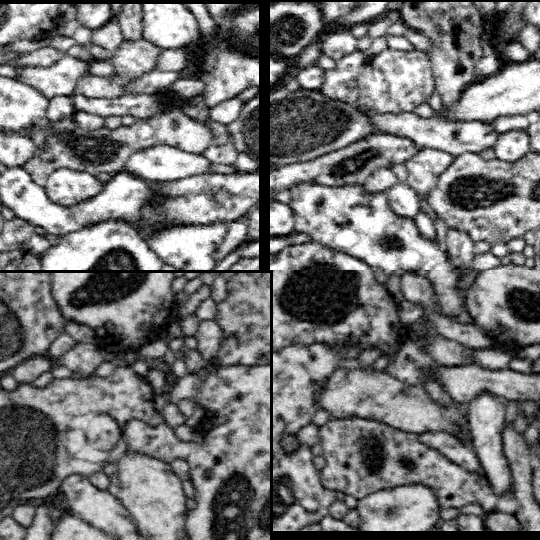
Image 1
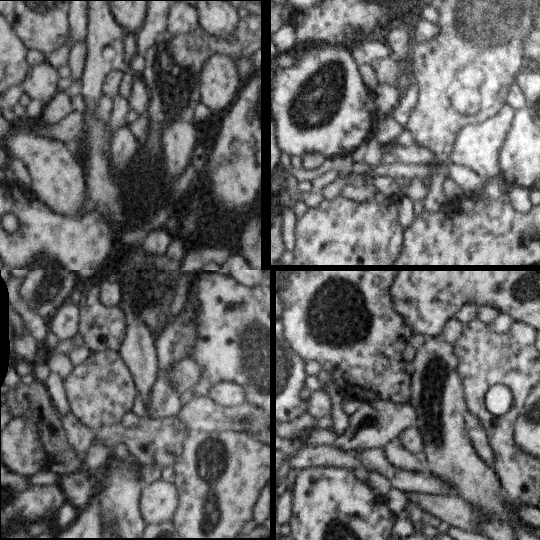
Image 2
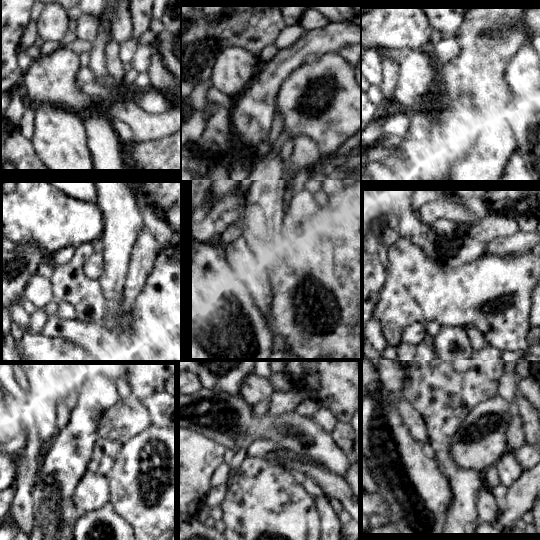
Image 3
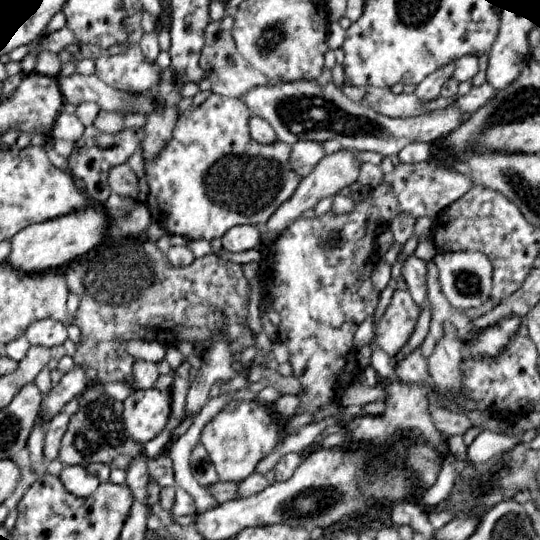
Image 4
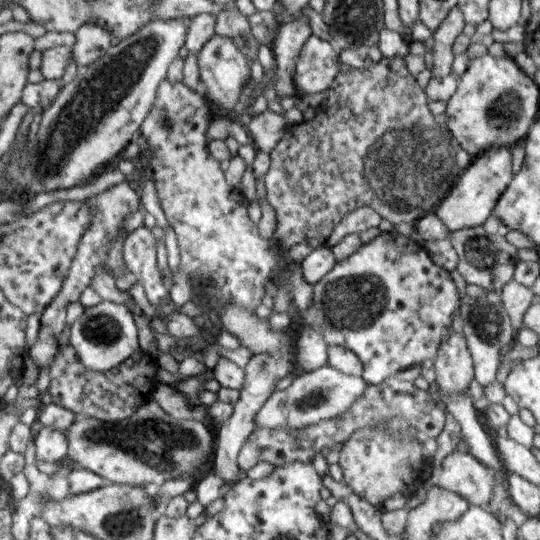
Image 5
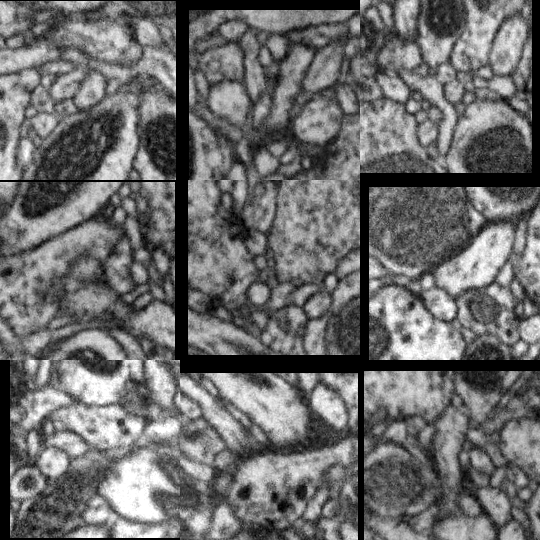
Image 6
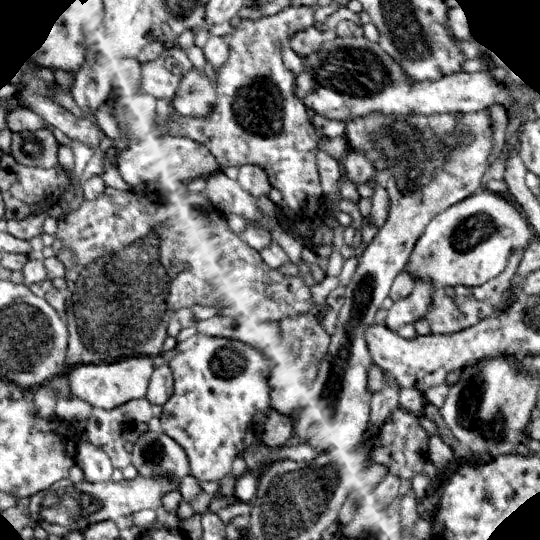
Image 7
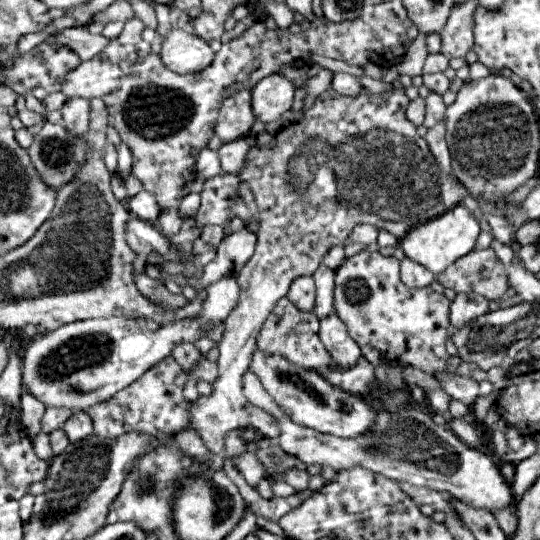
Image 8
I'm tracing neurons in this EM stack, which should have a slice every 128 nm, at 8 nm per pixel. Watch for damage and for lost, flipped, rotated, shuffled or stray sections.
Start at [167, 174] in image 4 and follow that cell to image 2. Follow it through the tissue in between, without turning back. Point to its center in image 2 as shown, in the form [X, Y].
[239, 341]

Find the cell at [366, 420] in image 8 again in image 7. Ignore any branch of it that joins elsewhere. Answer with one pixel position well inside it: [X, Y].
[427, 165]

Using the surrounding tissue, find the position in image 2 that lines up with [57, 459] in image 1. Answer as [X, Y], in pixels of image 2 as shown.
[496, 56]

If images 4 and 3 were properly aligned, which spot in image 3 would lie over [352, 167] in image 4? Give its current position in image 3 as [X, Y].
[290, 389]

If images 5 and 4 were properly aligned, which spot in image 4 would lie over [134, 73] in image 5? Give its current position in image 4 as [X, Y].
[315, 492]

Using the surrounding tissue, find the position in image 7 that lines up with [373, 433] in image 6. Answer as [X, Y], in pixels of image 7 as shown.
[283, 447]

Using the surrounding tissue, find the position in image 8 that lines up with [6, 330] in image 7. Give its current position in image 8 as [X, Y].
[494, 124]

